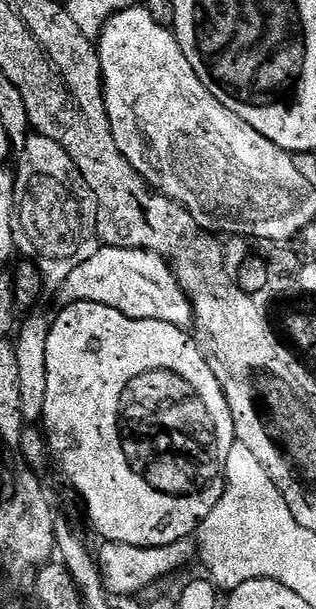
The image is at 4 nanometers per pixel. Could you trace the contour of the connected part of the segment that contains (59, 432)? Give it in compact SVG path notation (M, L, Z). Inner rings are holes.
M70 303L60 308L62 311L58 313L49 324L49 336L47 337L47 401L43 401L43 413L41 419L43 426L43 434L47 440L48 450L57 458L57 463L61 466L61 471L67 478L73 482L75 490L81 494L81 499L85 502L85 507L89 510L89 519L93 522L93 527L102 535L102 540L111 543L122 543L123 545L135 545L136 547L162 547L163 545L171 545L171 541L179 541L180 539L190 538L200 527L202 521L207 517L207 513L211 513L211 509L215 509L215 505L219 505L219 501L225 492L225 466L227 465L227 453L231 453L235 442L235 425L231 417L231 409L227 405L227 397L223 397L223 389L219 385L219 381L215 381L215 373L211 373L211 365L207 365L207 361L203 361L203 353L199 353L197 343L193 339L192 334L188 330L176 327L175 325L167 325L167 321L151 321L150 319L132 319L123 313L119 313L115 309L111 309L107 305L99 305L98 303Z

